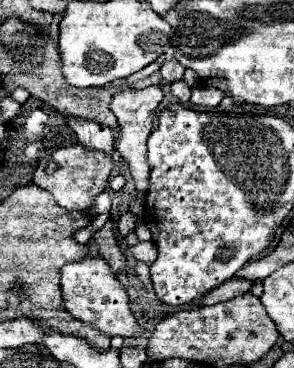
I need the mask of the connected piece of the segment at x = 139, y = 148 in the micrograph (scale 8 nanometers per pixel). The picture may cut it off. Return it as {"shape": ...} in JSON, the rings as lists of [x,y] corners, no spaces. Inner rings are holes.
{"shape":[[[154,85],[154,87],[144,87],[144,89],[122,89],[110,101],[110,111],[116,115],[118,129],[120,129],[120,135],[116,139],[114,149],[128,163],[128,171],[130,171],[130,177],[134,181],[136,195],[140,197],[140,201],[144,201],[144,197],[146,197],[148,177],[150,177],[150,165],[148,165],[148,159],[146,159],[146,153],[148,153],[146,141],[148,141],[148,137],[150,137],[150,133],[154,129],[152,119],[156,115],[156,109],[158,109],[162,97],[164,97],[162,87],[160,85]],[[124,97],[126,97],[126,111],[128,111],[128,115],[124,115]]]}

